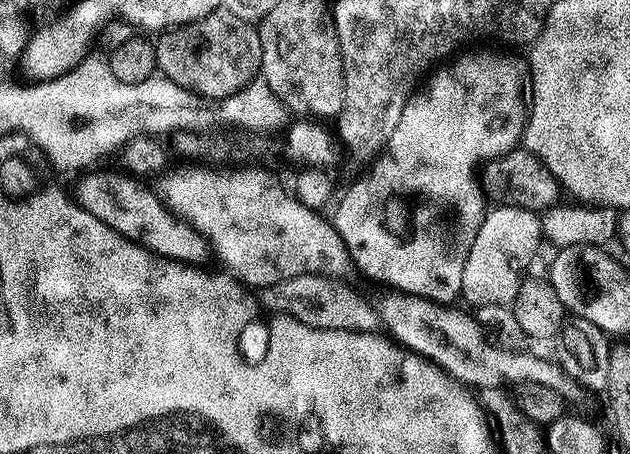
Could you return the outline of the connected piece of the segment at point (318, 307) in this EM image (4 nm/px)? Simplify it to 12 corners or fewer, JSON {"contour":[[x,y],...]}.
{"contour":[[295,276],[258,300],[324,331],[375,333],[371,308],[343,279]]}

